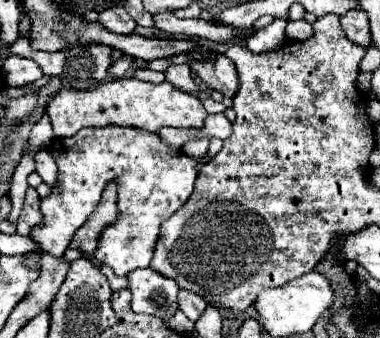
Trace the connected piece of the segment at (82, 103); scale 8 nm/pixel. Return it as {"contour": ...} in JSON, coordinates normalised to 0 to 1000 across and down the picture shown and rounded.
{"contour":[[[303,234],[271,240],[250,263],[234,269],[197,269],[197,263],[161,263],[150,269],[129,311],[124,340],[134,352],[145,405],[171,411],[192,405],[208,382],[224,376],[282,376],[282,370],[334,370],[366,376],[382,388],[413,388],[429,370],[450,376],[534,376],[545,328],[534,305],[487,269],[434,246],[382,246],[361,234]]]}

